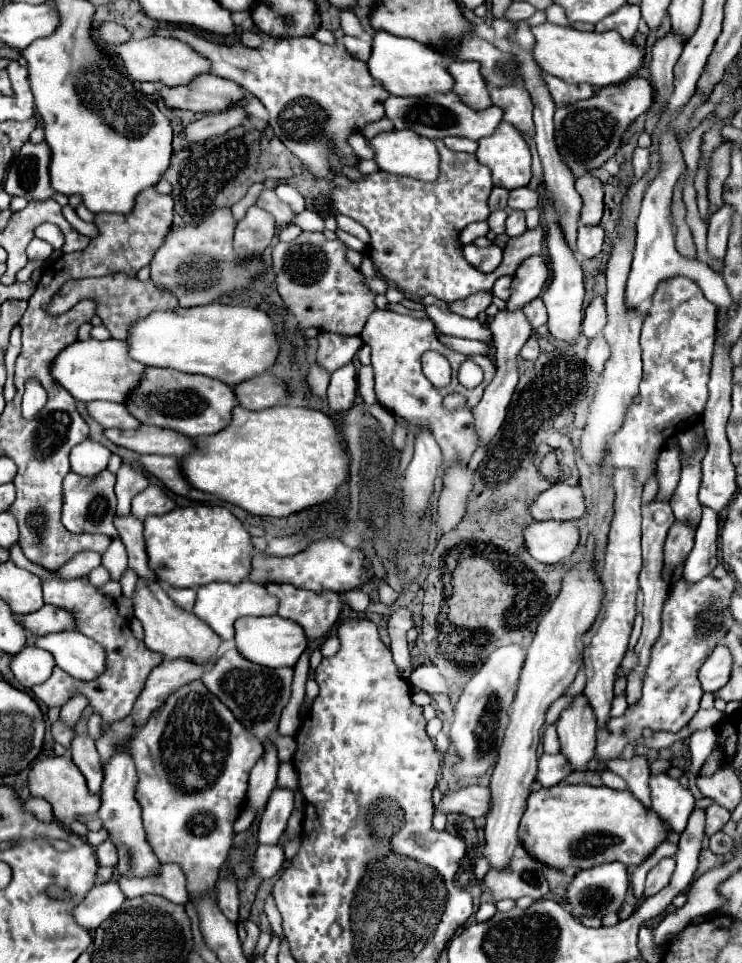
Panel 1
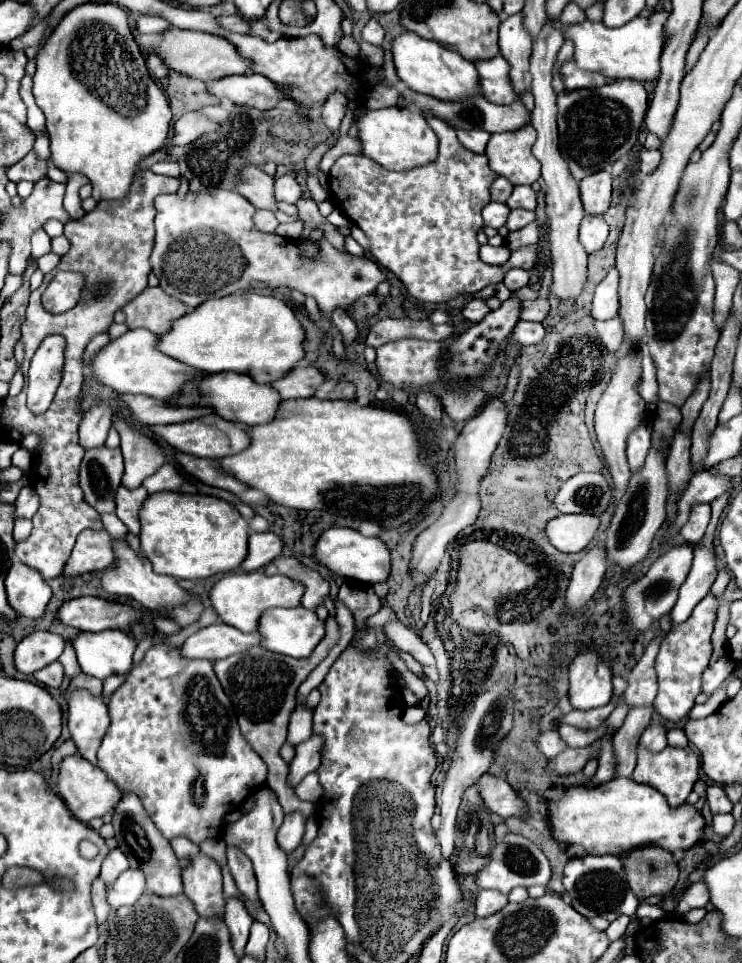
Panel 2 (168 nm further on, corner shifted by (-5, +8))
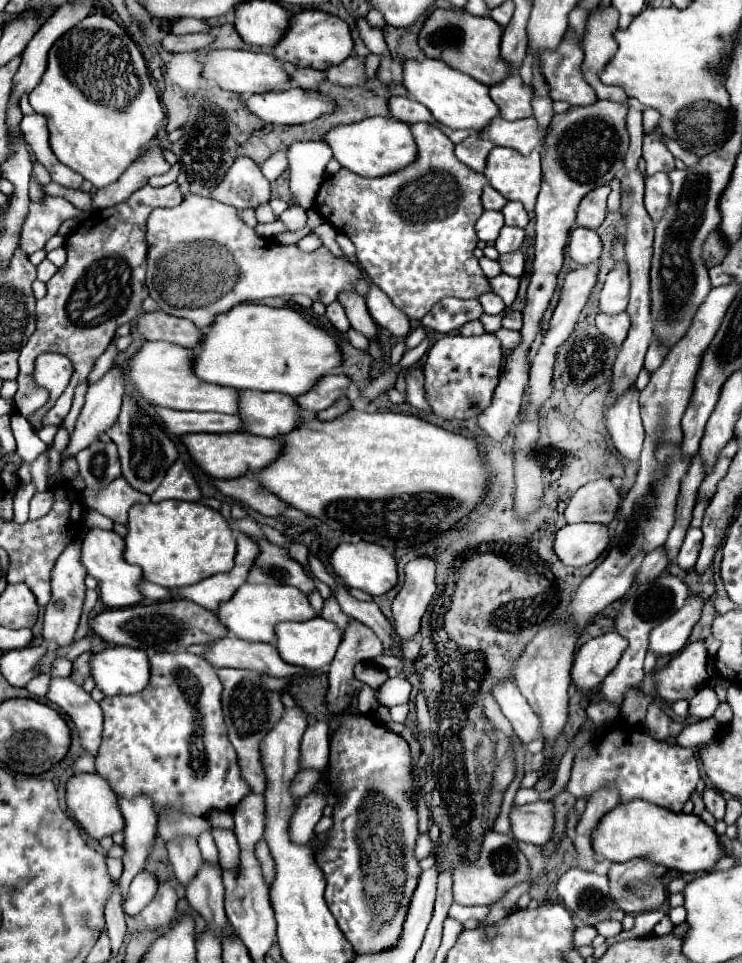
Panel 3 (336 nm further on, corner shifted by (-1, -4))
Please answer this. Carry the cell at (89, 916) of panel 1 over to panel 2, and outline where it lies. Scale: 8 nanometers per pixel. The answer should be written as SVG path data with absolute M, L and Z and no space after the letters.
M126 870L108 890L108 904L118 910L120 906L132 906L146 892L146 878L142 870Z

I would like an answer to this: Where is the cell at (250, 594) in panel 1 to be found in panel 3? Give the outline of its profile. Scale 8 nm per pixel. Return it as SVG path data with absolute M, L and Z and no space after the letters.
M244 584L240 586L240 590L236 590L236 594L230 600L220 604L216 616L220 618L220 622L224 622L224 626L228 626L228 632L234 634L236 638L248 642L274 642L274 626L278 622L286 622L286 620L304 622L314 618L314 610L308 602L308 596L304 596L294 586Z

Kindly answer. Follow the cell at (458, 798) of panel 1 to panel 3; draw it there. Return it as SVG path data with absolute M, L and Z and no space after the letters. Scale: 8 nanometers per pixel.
M534 802L524 806L512 806L510 830L516 840L528 844L546 844L554 828L554 808L550 802Z

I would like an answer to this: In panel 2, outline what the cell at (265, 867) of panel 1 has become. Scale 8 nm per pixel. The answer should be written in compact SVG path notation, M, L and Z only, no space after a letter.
M292 812L284 816L284 824L280 828L278 842L284 846L286 852L292 852L302 842L304 826L306 826L306 818L300 812Z

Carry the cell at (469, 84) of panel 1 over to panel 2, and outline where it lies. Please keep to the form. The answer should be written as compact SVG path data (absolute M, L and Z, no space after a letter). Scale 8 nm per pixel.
M502 56L492 58L488 62L476 62L476 68L480 72L484 98L488 98L494 104L512 104L518 98L510 84L510 66Z

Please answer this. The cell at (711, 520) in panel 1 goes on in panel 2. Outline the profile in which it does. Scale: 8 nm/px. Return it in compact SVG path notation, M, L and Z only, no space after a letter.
M700 542L694 546L694 562L692 570L686 578L686 582L680 588L680 596L676 606L670 610L670 622L682 624L694 610L694 606L704 598L704 594L710 592L714 580L716 580L716 562L714 554Z

